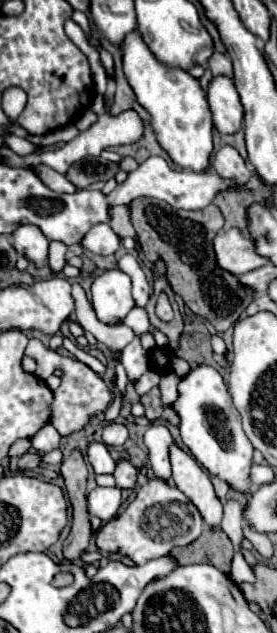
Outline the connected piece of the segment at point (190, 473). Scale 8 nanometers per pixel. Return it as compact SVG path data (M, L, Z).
M171 444L171 466L177 488L195 504L209 528L219 528L223 520L223 506L213 490L211 478L201 470L197 460Z

